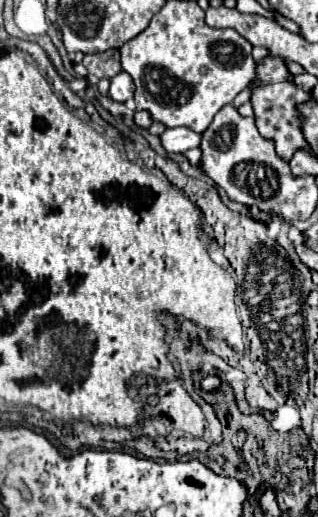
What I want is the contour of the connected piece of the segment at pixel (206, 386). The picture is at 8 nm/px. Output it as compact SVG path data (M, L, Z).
M206 375L202 381L200 381L200 389L206 391L206 393L214 393L214 391L220 391L222 387L222 381L218 375Z

